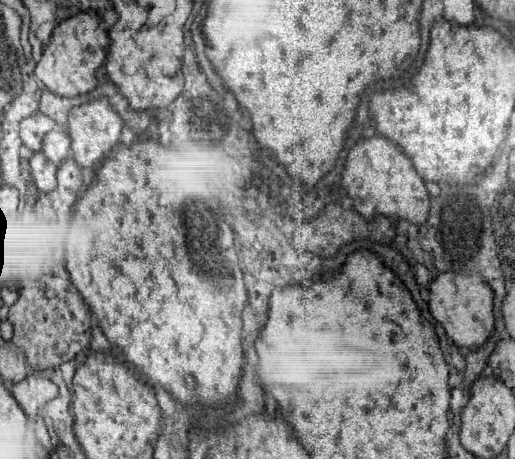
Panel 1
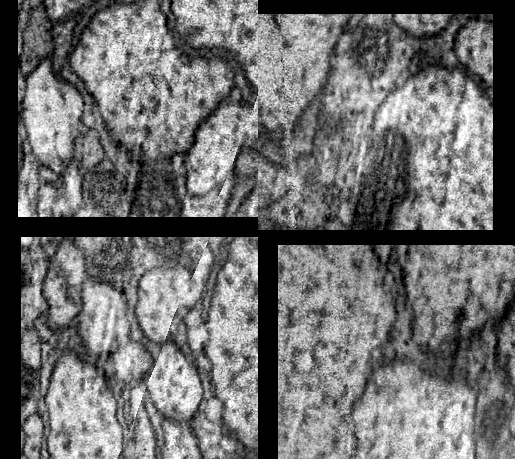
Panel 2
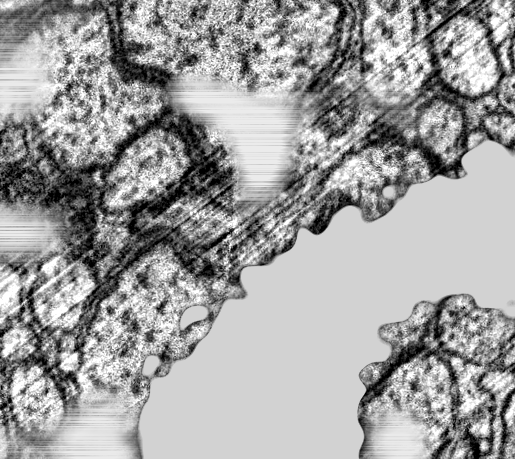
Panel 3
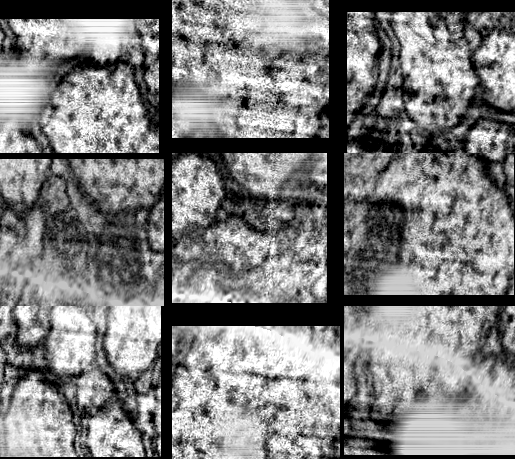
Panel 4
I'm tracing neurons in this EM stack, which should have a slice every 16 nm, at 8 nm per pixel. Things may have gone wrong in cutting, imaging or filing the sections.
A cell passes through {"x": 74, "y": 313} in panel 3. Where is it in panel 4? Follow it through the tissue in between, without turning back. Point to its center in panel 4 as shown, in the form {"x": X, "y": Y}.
{"x": 136, "y": 324}

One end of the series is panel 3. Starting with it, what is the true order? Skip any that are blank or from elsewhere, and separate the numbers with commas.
3, 2, 4, 1

